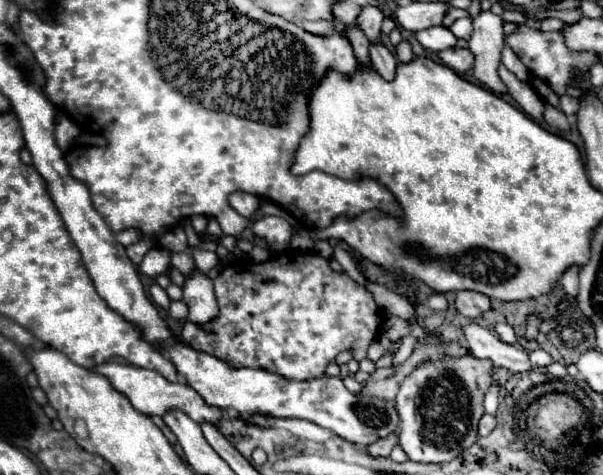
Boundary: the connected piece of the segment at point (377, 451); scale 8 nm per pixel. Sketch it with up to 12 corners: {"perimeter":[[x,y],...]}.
{"perimeter":[[388,435],[386,439],[372,443],[368,455],[388,457],[398,435]]}

